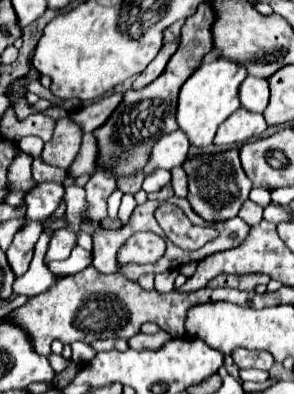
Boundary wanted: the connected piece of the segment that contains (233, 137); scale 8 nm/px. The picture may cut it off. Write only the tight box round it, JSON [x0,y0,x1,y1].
[213,107,267,147]

